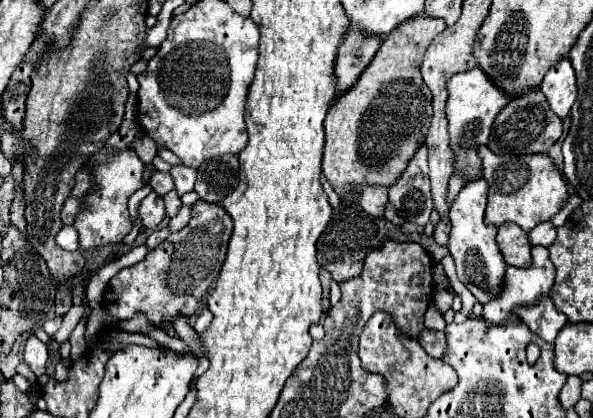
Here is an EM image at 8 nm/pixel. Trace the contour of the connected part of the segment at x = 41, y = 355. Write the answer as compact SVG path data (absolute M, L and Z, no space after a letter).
M30 335L24 347L24 361L28 363L28 367L36 373L36 377L44 375L46 371L46 361L48 361L48 347L36 337Z

